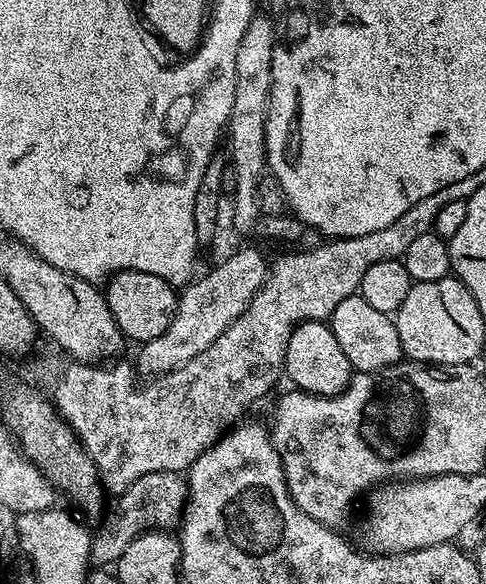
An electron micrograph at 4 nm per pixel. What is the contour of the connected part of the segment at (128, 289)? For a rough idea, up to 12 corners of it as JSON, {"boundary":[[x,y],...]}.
{"boundary":[[115,272],[104,284],[127,341],[168,330],[175,285],[147,272]]}

